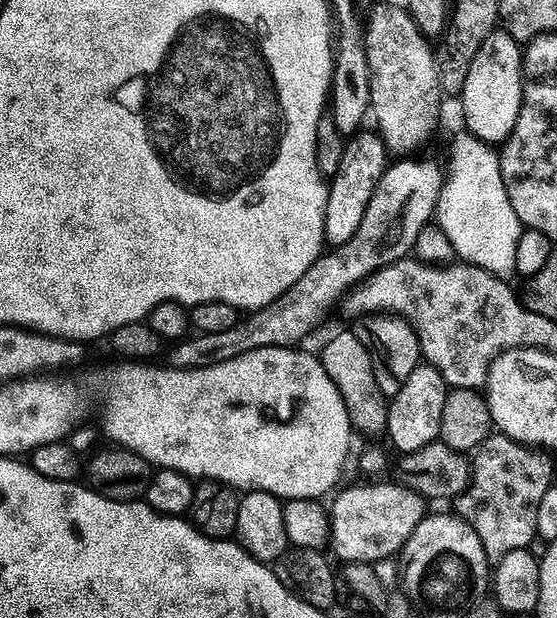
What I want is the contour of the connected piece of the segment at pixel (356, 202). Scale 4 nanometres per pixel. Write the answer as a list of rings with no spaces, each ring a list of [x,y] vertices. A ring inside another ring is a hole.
[[[358,131],[344,143],[338,170],[331,176],[328,185],[323,235],[324,241],[333,248],[349,240],[361,224],[375,183],[389,162],[389,152],[383,139],[376,131],[365,131]]]

